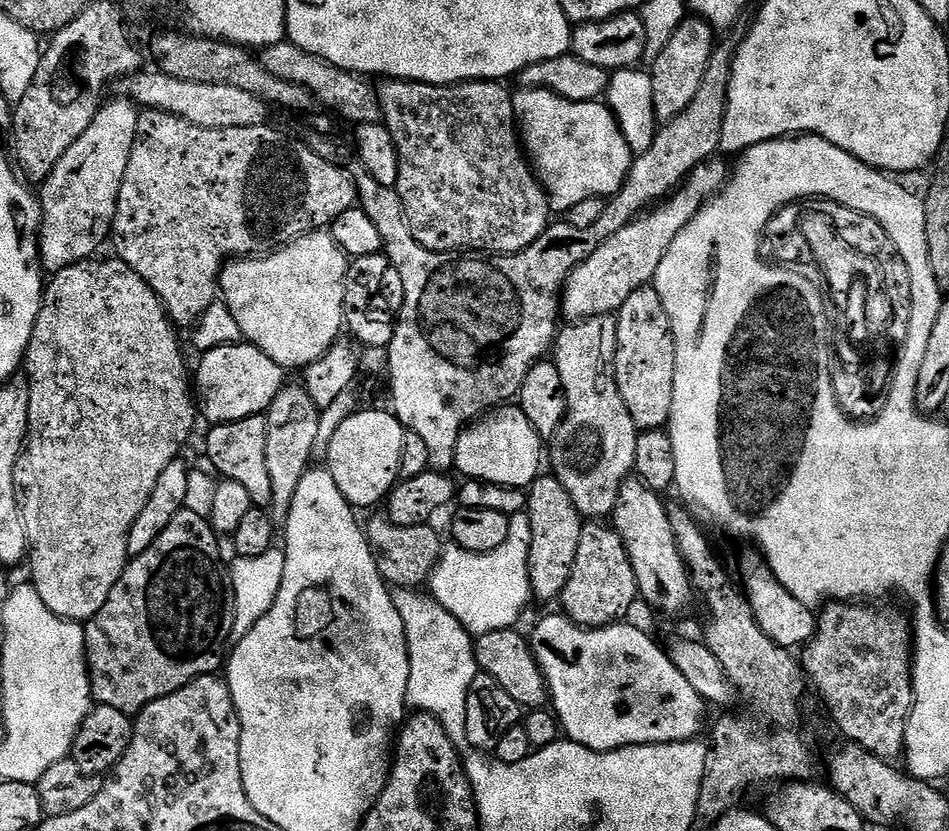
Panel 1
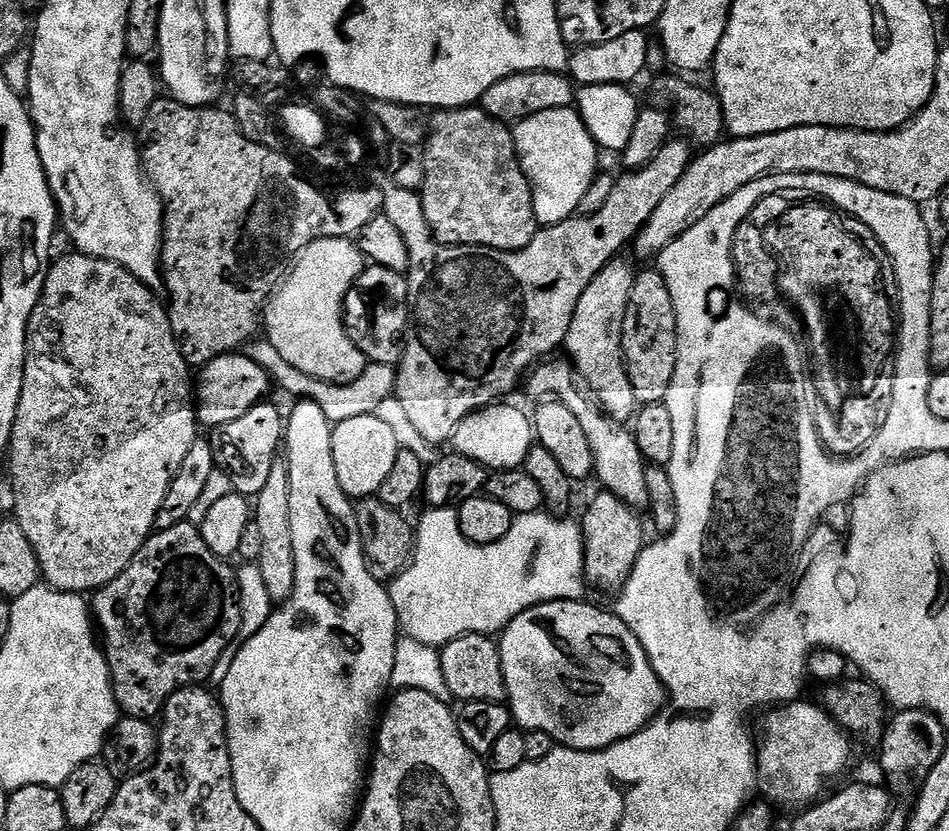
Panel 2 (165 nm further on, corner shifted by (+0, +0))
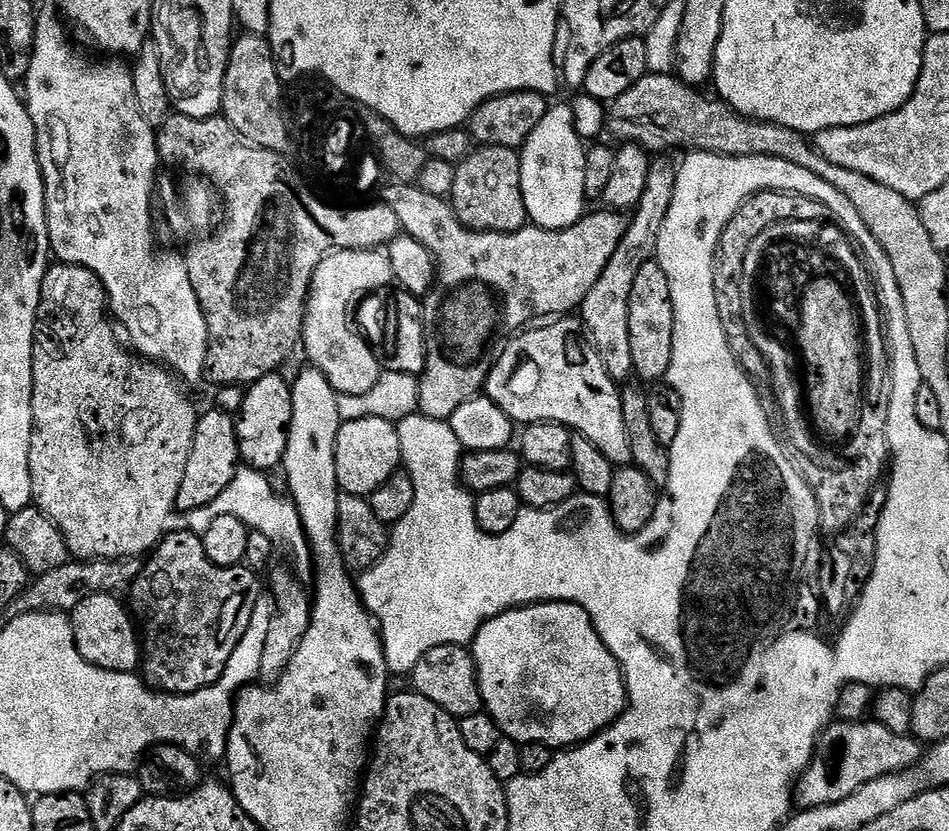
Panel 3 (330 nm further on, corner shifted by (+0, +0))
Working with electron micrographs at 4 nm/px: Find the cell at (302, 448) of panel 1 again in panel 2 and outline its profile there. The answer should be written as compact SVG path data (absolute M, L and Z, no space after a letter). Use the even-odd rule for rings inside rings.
M276 459L270 469L270 479L254 498L254 523L262 534L262 554L258 565L267 593L273 602L286 601L294 590L294 538L290 534L290 470L287 459Z

